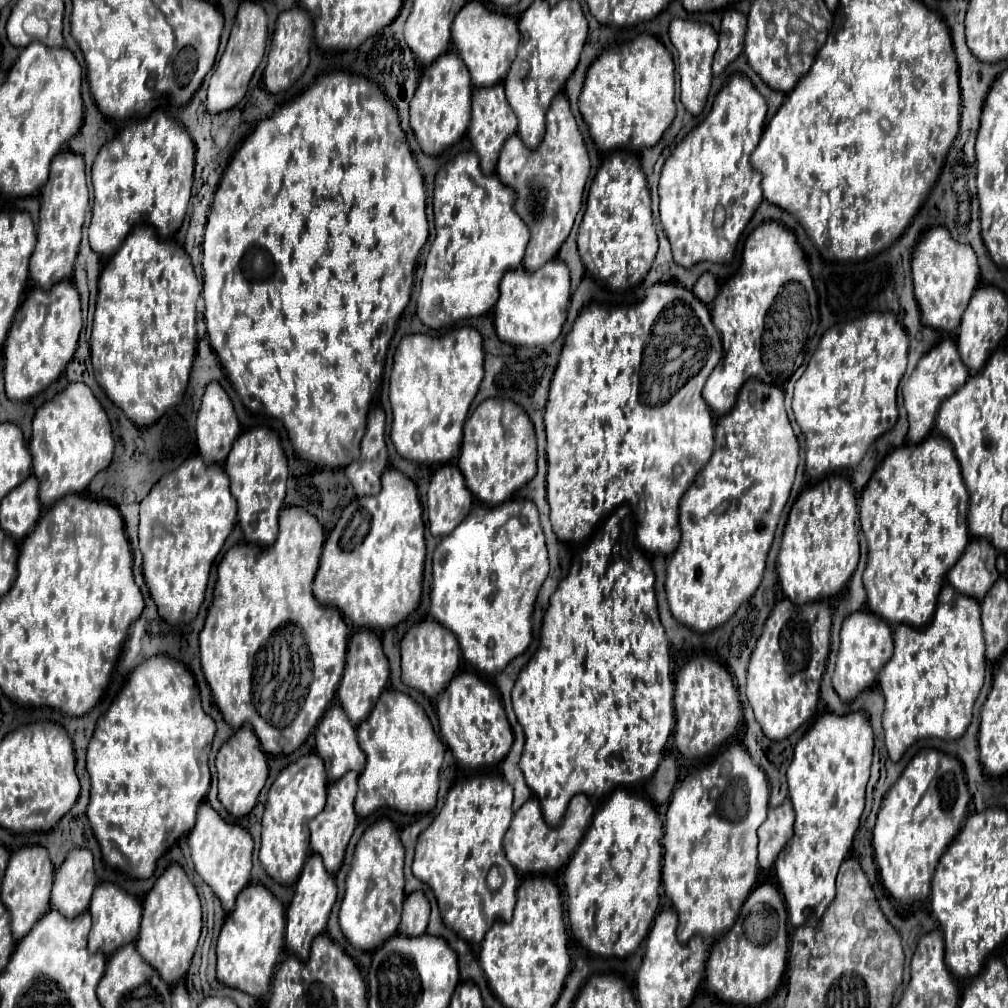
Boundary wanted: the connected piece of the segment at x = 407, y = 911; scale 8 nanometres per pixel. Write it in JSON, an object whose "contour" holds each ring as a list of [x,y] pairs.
{"contour":[[[415,891],[407,895],[403,903],[403,917],[401,917],[399,933],[409,935],[409,937],[423,935],[427,929],[427,923],[429,923],[429,901],[425,893]]]}

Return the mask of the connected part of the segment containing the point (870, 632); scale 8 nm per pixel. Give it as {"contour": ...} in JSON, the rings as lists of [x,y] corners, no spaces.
{"contour":[[[861,609],[851,613],[841,627],[841,647],[837,653],[837,665],[833,673],[833,687],[843,701],[851,701],[857,693],[871,687],[877,681],[879,669],[891,659],[893,653],[893,637],[891,625],[883,621],[883,617],[871,613],[869,609]]]}

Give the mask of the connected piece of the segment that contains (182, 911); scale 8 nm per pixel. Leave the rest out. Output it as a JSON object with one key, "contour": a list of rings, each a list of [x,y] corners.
{"contour":[[[171,863],[143,897],[143,921],[141,921],[141,931],[135,945],[141,957],[149,965],[153,965],[169,985],[173,985],[175,981],[187,975],[199,935],[201,935],[199,895],[193,883],[187,879],[181,865]]]}

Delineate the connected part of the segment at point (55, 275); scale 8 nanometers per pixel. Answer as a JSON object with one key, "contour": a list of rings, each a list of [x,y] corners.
{"contour":[[[61,151],[51,161],[47,185],[41,191],[41,215],[37,229],[37,247],[31,255],[29,275],[41,289],[51,289],[55,281],[67,281],[73,273],[77,247],[81,243],[81,227],[89,207],[89,191],[85,181],[85,159],[81,153]]]}

